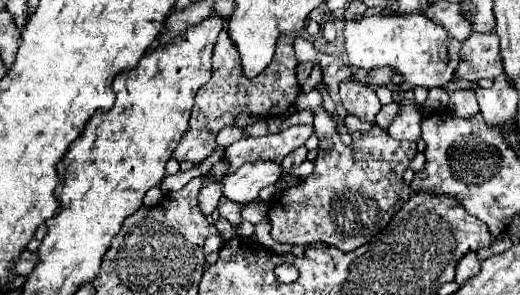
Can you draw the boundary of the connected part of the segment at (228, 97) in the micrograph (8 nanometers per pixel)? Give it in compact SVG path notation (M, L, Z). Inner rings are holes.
M223 29L213 49L213 75L209 83L201 87L201 91L195 97L189 127L183 139L179 141L177 149L173 151L173 159L177 159L179 163L187 161L191 165L203 163L203 159L211 155L211 141L215 141L217 133L223 127L233 125L235 117L241 113L263 115L263 117L275 117L285 113L295 103L295 97L301 91L297 83L295 67L297 67L297 59L293 51L293 37L281 35L281 39L277 39L277 49L269 67L265 67L265 71L255 79L245 79L245 75L241 75L241 55L237 55L237 49L233 47L229 33Z

